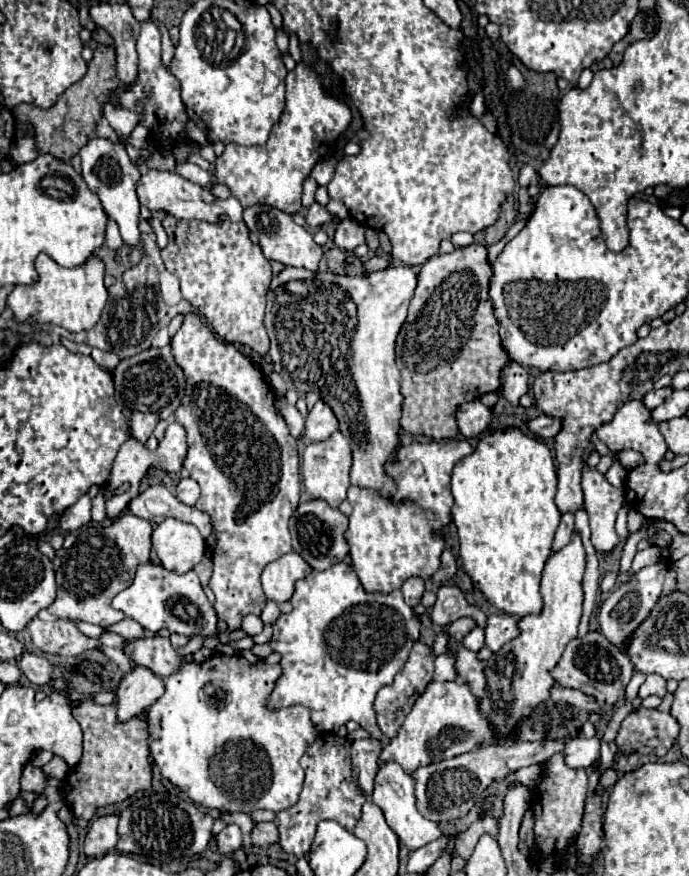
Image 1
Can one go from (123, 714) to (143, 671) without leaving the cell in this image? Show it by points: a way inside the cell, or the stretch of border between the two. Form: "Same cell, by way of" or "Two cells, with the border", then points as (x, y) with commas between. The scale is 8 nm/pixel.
Same cell, by way of (132, 693)

